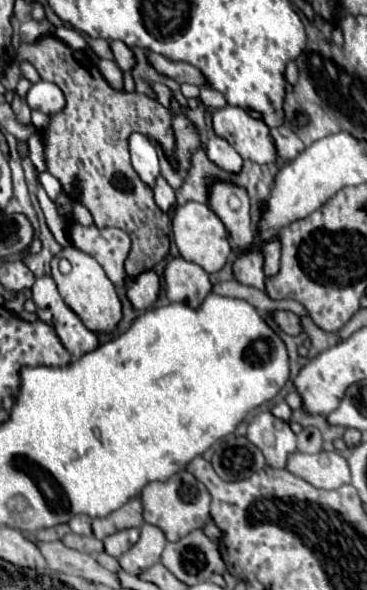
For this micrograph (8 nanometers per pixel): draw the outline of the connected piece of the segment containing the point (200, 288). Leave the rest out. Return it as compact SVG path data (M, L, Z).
M174 258L164 270L166 294L170 302L186 302L190 308L198 308L208 294L212 294L212 282L208 274L184 258Z

